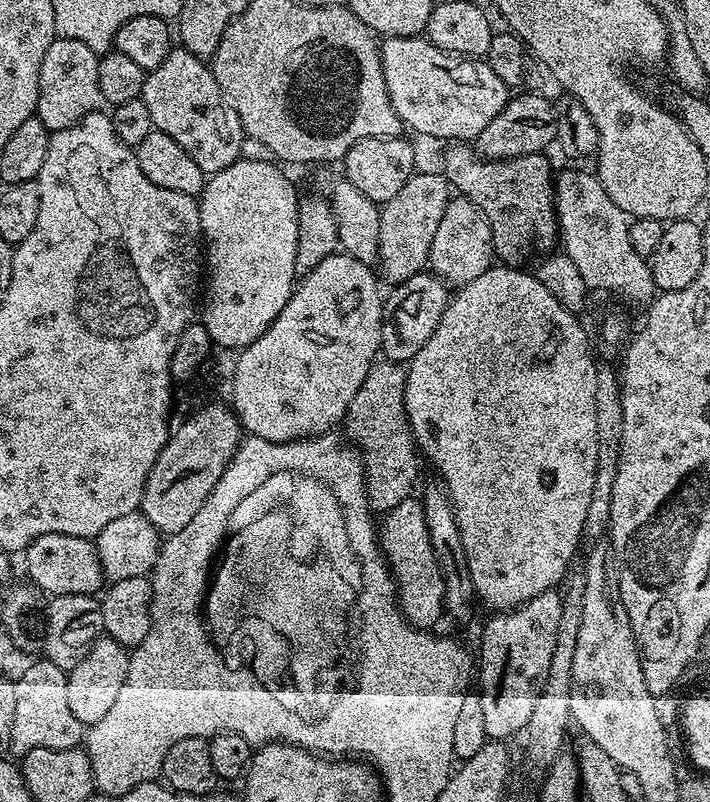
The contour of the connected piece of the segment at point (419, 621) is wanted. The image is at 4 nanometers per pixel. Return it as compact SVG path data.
M419 499L398 502L398 506L383 513L381 520L378 524L380 553L398 585L400 610L414 627L435 629L440 616L445 615L444 583L442 570L438 570L438 558L434 558L434 550L430 546L430 534L426 530L426 517L422 514Z

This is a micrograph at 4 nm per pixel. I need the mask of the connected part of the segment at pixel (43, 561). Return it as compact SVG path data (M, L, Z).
M42 534L38 538L34 538L34 542L30 542L30 546L24 549L22 559L24 559L25 566L28 567L27 579L49 597L62 594L91 596L99 593L105 583L95 543L86 536Z

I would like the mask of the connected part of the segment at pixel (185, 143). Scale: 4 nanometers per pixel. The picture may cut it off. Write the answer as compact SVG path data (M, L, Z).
M183 46L173 47L162 66L145 75L142 99L150 112L153 129L174 138L206 174L221 172L241 159L240 147L246 144L246 137L236 111L228 105L211 67Z

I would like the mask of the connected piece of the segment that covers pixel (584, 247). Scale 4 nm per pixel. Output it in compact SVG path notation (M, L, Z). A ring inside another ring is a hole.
M564 172L561 176L559 173L554 180L563 255L578 266L589 289L601 288L628 304L647 306L658 292L649 261L640 256L630 242L629 216L610 202L610 194L606 194L599 179L589 172Z

